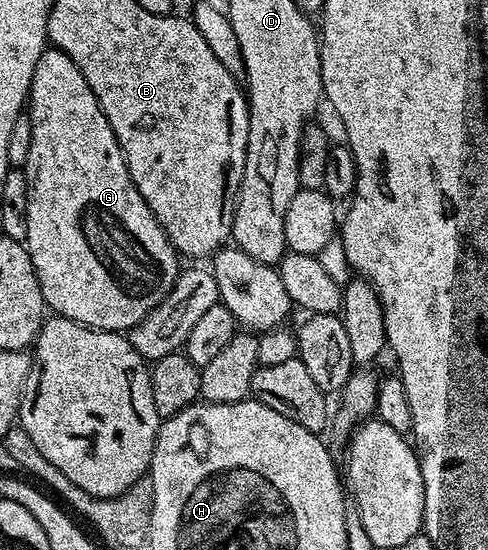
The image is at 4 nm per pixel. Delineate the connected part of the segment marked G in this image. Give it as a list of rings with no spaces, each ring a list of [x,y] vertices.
[[[48,47],[43,50],[41,59],[37,59],[37,71],[33,71],[29,94],[29,116],[32,143],[29,144],[28,161],[25,166],[27,186],[29,187],[29,211],[27,212],[29,231],[25,244],[39,280],[44,306],[52,314],[68,317],[79,325],[89,326],[90,329],[104,329],[110,333],[123,333],[131,330],[135,325],[139,325],[169,295],[181,270],[180,254],[176,253],[173,243],[165,235],[161,223],[157,223],[153,211],[149,211],[145,199],[141,199],[141,195],[127,170],[121,147],[113,135],[113,127],[109,127],[99,106],[99,101],[93,95],[89,83],[85,83],[85,75],[81,71],[81,67],[77,67],[77,63],[73,63],[73,59],[69,59],[69,55],[65,55],[65,51]]]

